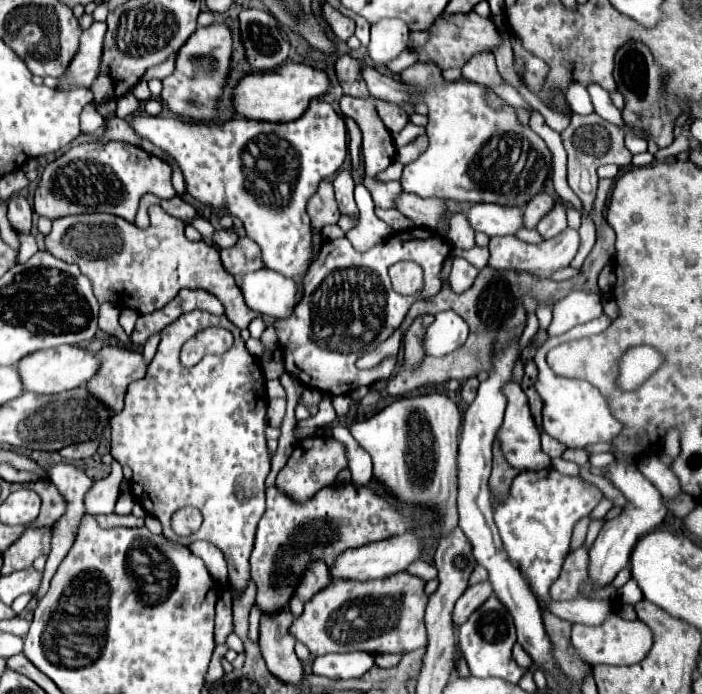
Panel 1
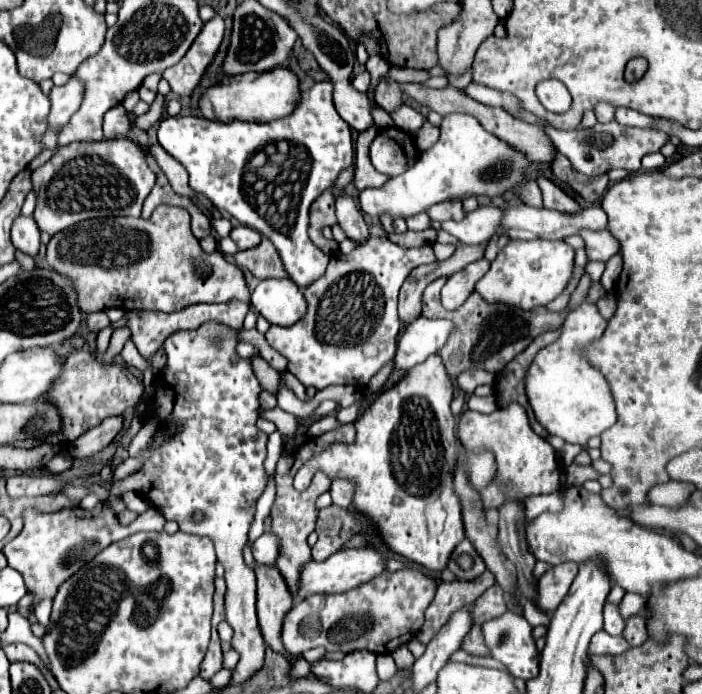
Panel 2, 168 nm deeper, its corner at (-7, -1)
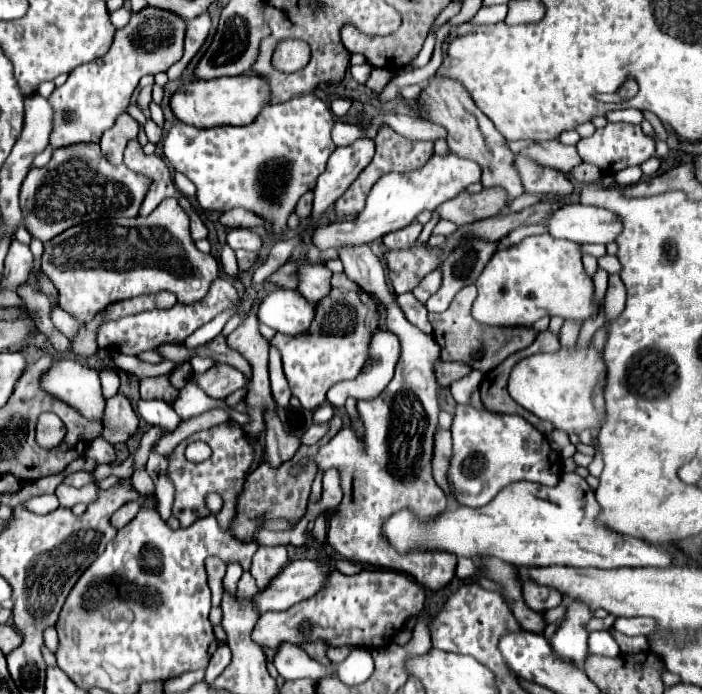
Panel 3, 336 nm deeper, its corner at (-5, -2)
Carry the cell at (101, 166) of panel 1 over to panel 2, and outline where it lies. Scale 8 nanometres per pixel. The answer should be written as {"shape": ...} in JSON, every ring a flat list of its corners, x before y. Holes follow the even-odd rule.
{"shape":[[128,138,102,142,74,142,62,146,54,156,32,172,38,206,34,220,42,232,54,236,76,222,100,216,140,216,142,202,156,184,140,146]]}

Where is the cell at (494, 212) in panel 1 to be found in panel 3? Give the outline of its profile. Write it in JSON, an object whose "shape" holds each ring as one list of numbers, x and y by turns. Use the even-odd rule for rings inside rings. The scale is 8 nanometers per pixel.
{"shape":[[564,205,542,223,546,233,556,239,568,239,578,245,584,243,610,243,616,239,622,225,614,213,592,205]]}

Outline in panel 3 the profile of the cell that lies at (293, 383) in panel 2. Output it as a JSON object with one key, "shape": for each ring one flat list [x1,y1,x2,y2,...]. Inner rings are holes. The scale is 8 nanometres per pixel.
{"shape":[[270,349,270,383,272,383,272,395,274,395,276,407,280,407,280,409,288,407,292,391,290,391,288,379,284,377,282,361,280,361,280,355,276,349]]}

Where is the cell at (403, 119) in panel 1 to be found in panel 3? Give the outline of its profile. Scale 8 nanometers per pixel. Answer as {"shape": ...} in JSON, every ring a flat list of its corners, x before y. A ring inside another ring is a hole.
{"shape":[[374,67,370,79,366,81,366,87,370,87,370,89,376,91,376,93,380,93,380,91,390,83,392,77,394,77,392,71,388,71,388,69,376,69,376,67]]}

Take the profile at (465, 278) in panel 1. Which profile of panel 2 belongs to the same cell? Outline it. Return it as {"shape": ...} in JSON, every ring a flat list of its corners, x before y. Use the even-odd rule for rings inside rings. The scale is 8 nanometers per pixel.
{"shape":[[482,258,478,262,468,264,464,270,452,274,442,288,442,304,446,306,446,310,460,308,460,304,464,304,464,300,474,292,474,284,480,280,480,276,488,272,488,268,490,262]]}

